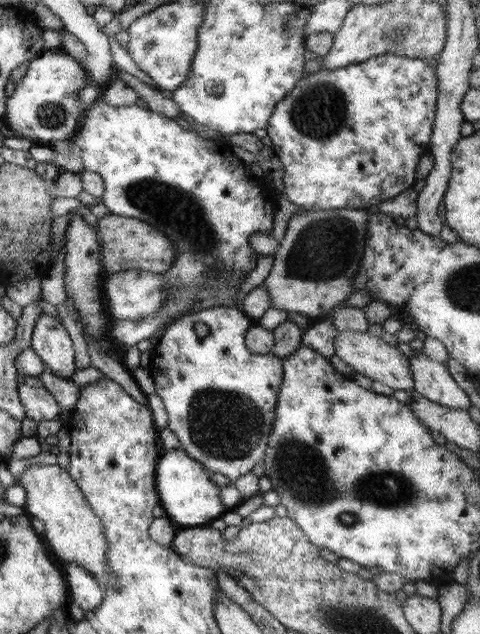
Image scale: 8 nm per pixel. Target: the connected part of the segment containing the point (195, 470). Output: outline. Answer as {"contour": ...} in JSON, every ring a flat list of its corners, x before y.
{"contour":[[182,447,168,449,156,463,156,490,165,516,178,526,202,527,222,517,227,511,220,498,220,487,214,484,205,466,188,456]]}

